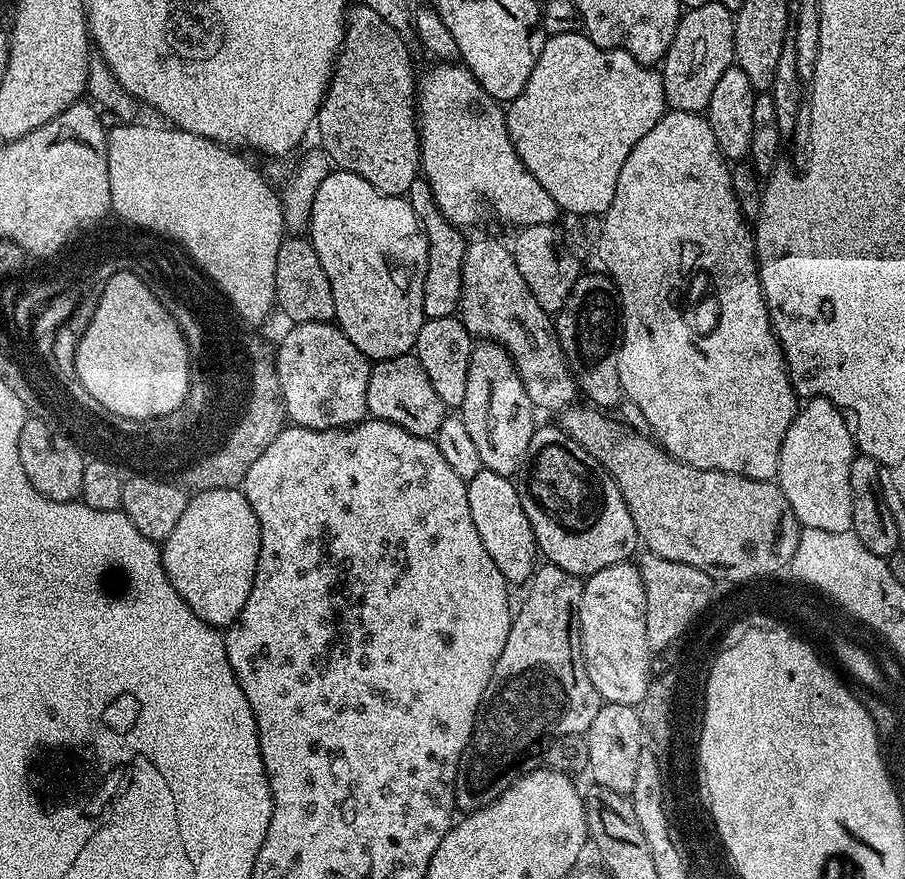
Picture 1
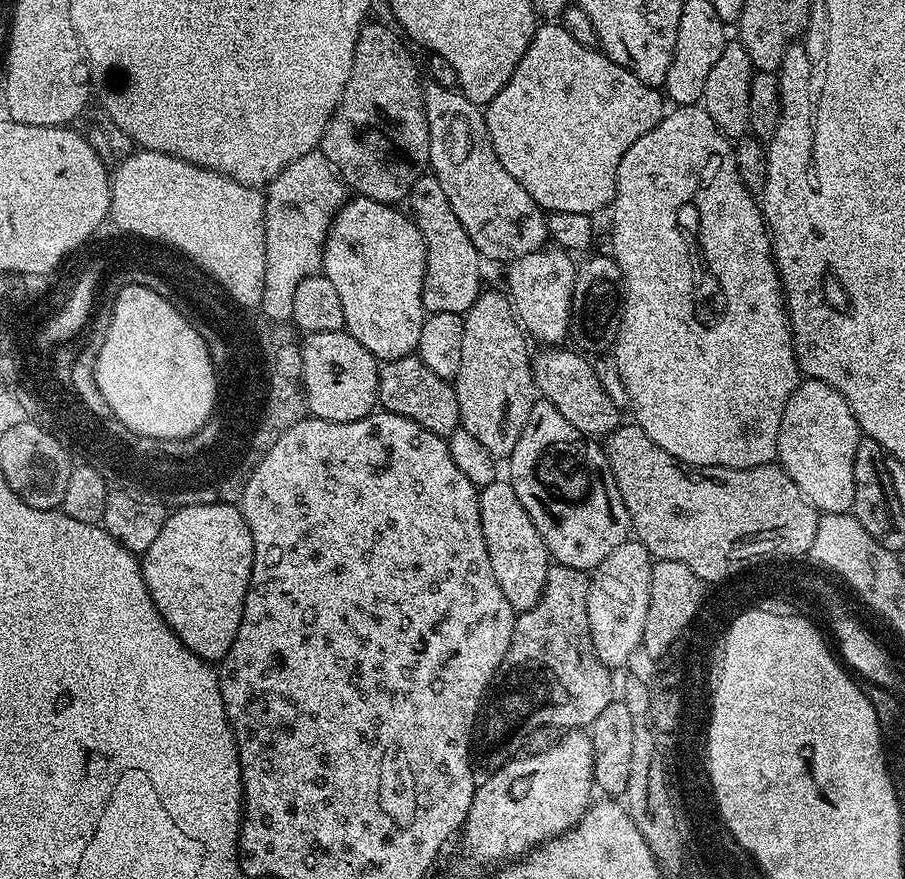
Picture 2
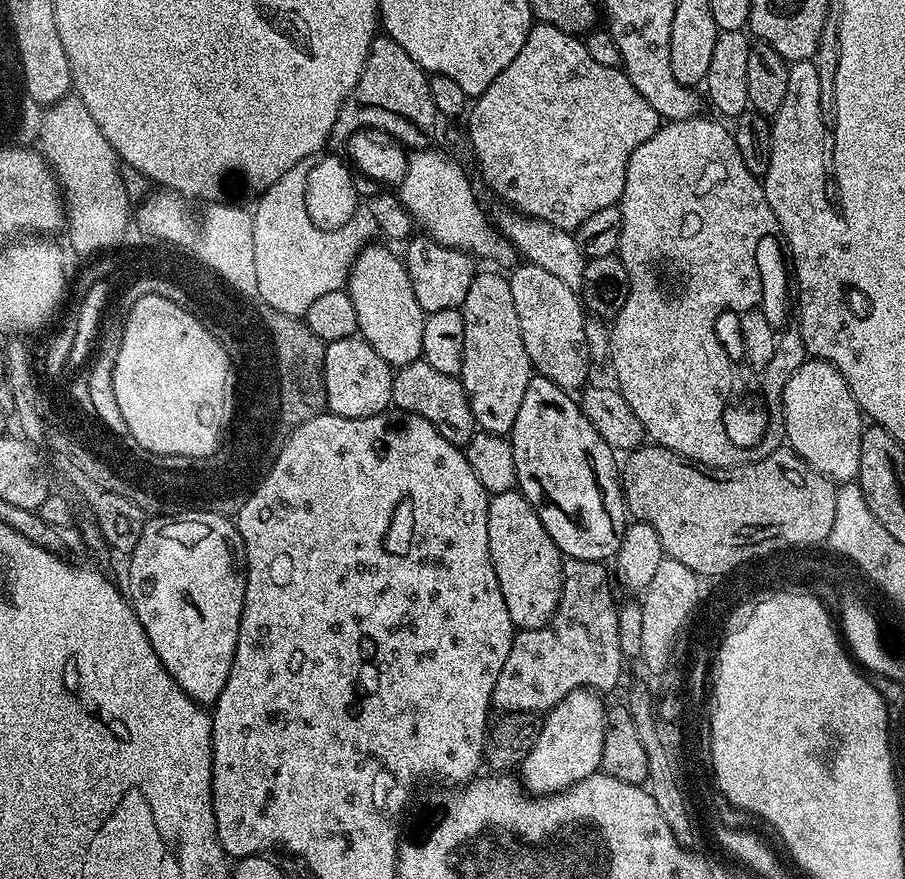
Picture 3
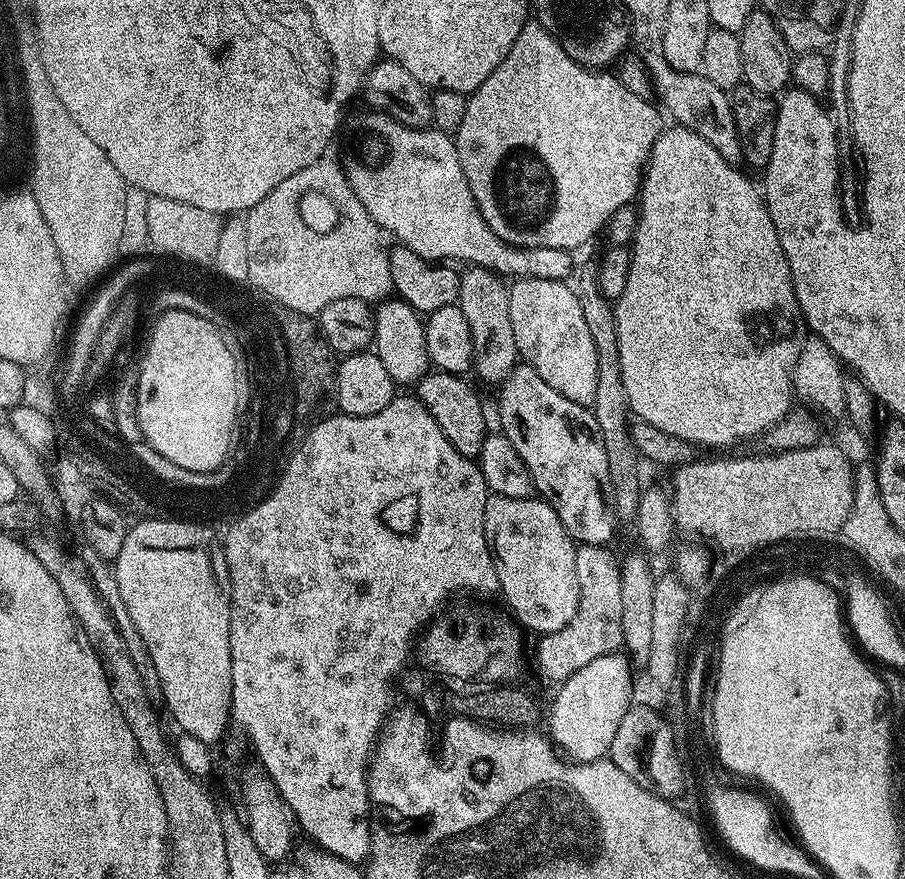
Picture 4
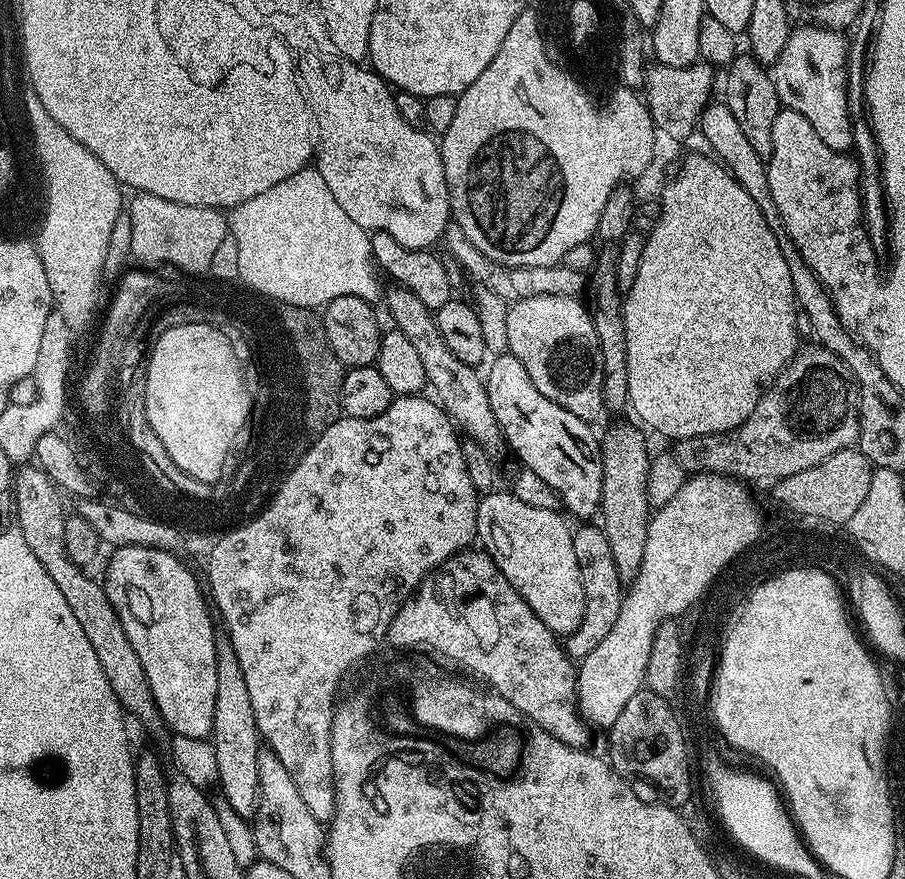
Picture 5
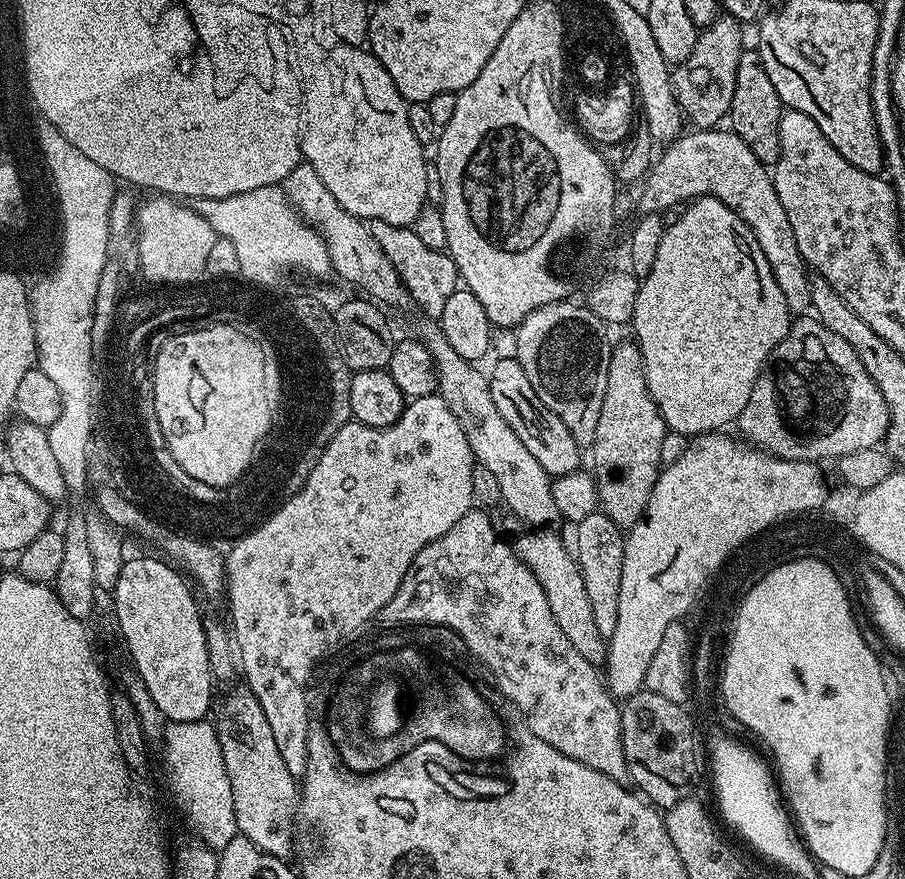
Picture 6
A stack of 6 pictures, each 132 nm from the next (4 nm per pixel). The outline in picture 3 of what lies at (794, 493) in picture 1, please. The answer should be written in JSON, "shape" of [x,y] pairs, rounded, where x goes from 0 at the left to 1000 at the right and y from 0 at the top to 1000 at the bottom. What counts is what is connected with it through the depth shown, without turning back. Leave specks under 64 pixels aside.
{"shape":[[[890,408],[870,432],[863,463],[866,465],[867,499],[872,509],[892,528],[926,551],[940,549],[949,543],[955,473],[943,448],[939,447],[938,437],[923,416],[913,413],[912,410]]]}

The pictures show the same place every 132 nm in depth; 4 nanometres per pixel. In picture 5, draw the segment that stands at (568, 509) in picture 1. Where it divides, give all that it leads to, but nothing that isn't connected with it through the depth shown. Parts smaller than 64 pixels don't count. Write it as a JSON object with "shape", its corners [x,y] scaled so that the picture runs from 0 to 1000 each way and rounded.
{"shape":[[[552,403],[547,406],[544,415],[540,413],[539,428],[537,423],[537,440],[539,443],[539,456],[541,466],[546,466],[546,476],[550,485],[557,491],[560,509],[566,509],[568,518],[575,522],[578,531],[590,535],[603,553],[613,557],[619,565],[620,575],[629,578],[641,589],[654,589],[660,586],[663,568],[665,567],[665,521],[663,520],[663,501],[654,493],[655,484],[643,476],[634,476],[630,466],[621,466],[617,457],[608,457],[603,448],[594,445],[594,439],[586,435],[586,425],[581,425],[581,416],[572,412],[572,407],[565,403]]]}

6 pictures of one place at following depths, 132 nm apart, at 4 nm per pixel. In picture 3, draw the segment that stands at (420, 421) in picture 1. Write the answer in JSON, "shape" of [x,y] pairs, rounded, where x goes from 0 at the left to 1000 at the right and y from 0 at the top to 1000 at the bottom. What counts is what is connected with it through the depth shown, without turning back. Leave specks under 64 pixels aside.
{"shape":[[[466,407],[434,422],[433,460],[443,469],[455,469],[471,476],[471,480],[478,482],[484,494],[498,505],[517,505],[528,489],[510,432],[497,425],[487,425]]]}

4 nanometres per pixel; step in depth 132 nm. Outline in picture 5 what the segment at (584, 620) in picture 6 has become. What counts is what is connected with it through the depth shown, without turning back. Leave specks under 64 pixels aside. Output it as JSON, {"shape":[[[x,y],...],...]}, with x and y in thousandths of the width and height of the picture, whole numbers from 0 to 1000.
{"shape":[[[545,557],[529,565],[526,575],[526,610],[531,614],[534,627],[543,633],[544,638],[559,653],[564,667],[590,694],[594,703],[615,725],[625,726],[643,708],[643,694],[648,694],[648,680],[643,676],[643,653],[639,653],[639,635],[634,635],[633,602],[615,580],[598,580],[594,576],[581,576],[565,557]]]}

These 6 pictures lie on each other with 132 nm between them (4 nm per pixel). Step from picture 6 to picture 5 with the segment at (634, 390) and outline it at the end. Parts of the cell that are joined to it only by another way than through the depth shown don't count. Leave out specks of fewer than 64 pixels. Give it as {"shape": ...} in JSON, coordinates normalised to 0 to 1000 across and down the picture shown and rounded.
{"shape":[[[702,481],[698,482],[685,482],[682,487],[674,488],[663,501],[667,543],[661,587],[662,590],[667,590],[665,600],[670,608],[670,617],[674,617],[674,630],[678,630],[678,644],[683,644],[683,653],[690,662],[697,662],[709,644],[709,626],[714,619],[714,603],[718,590],[718,575],[715,567],[718,514],[712,511],[713,493]]]}

